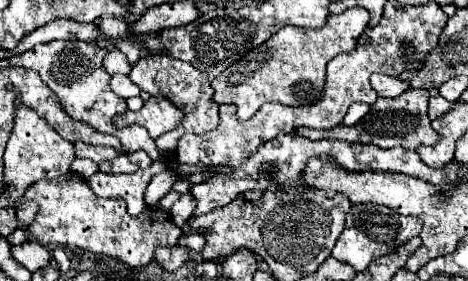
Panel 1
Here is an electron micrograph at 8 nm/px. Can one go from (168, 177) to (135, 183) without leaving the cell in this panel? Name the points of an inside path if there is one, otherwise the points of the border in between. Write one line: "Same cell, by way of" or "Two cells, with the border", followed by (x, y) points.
Two cells, with the border (146, 205), (144, 194), (147, 190), (147, 187), (149, 186), (149, 183), (151, 182), (151, 179), (157, 173), (162, 173), (164, 170), (167, 170)

